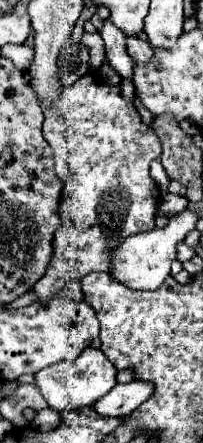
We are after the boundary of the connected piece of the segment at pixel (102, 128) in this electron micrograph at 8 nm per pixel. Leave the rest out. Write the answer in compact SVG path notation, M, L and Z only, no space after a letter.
M84 75L74 85L64 87L60 101L56 101L56 109L42 109L44 139L50 143L60 163L56 173L64 181L64 191L60 201L62 225L54 233L52 261L48 265L48 273L34 285L34 293L38 295L40 303L56 297L68 281L82 279L92 271L108 271L110 263L106 251L112 251L126 237L150 231L154 227L160 189L150 177L150 163L162 153L160 139L148 125L142 123L136 107L128 105L128 101L120 97L118 87L94 81L92 77L94 75Z

